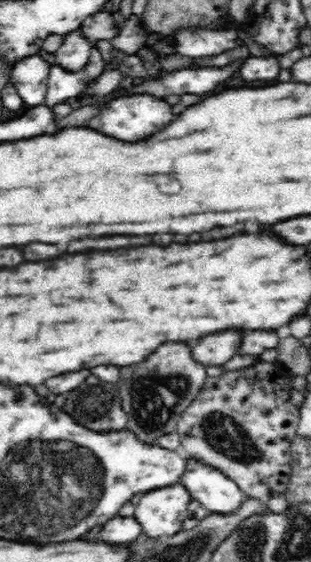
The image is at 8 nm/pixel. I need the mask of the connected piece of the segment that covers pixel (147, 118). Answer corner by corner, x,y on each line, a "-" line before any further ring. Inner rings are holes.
135,94
135,96
119,97
119,100
111,100
103,106
101,110
103,116
103,126
101,132
107,136
113,136
123,142
137,142
145,140
155,132
161,132
167,128
169,122
173,122
173,112
171,106
163,99
147,94

